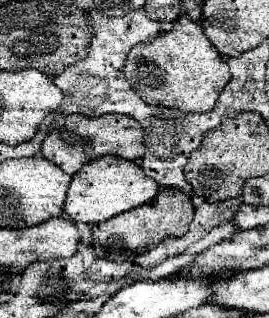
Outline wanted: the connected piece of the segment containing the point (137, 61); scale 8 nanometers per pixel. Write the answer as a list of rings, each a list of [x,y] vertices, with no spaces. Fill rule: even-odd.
[[[181,16],[173,30],[163,32],[143,44],[137,44],[123,68],[129,84],[147,104],[179,110],[181,114],[211,112],[219,100],[225,82],[231,80],[227,62],[203,34],[203,28],[189,16]]]

